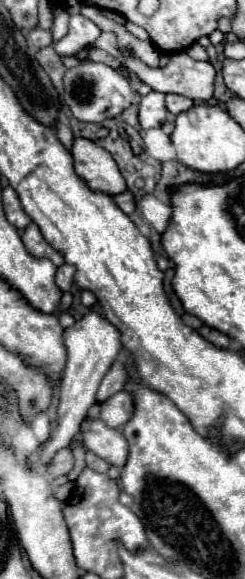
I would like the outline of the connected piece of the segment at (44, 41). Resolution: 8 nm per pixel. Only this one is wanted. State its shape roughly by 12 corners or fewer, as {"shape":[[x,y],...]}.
{"shape":[[40,28],[28,32],[36,48],[52,46],[50,30]]}

